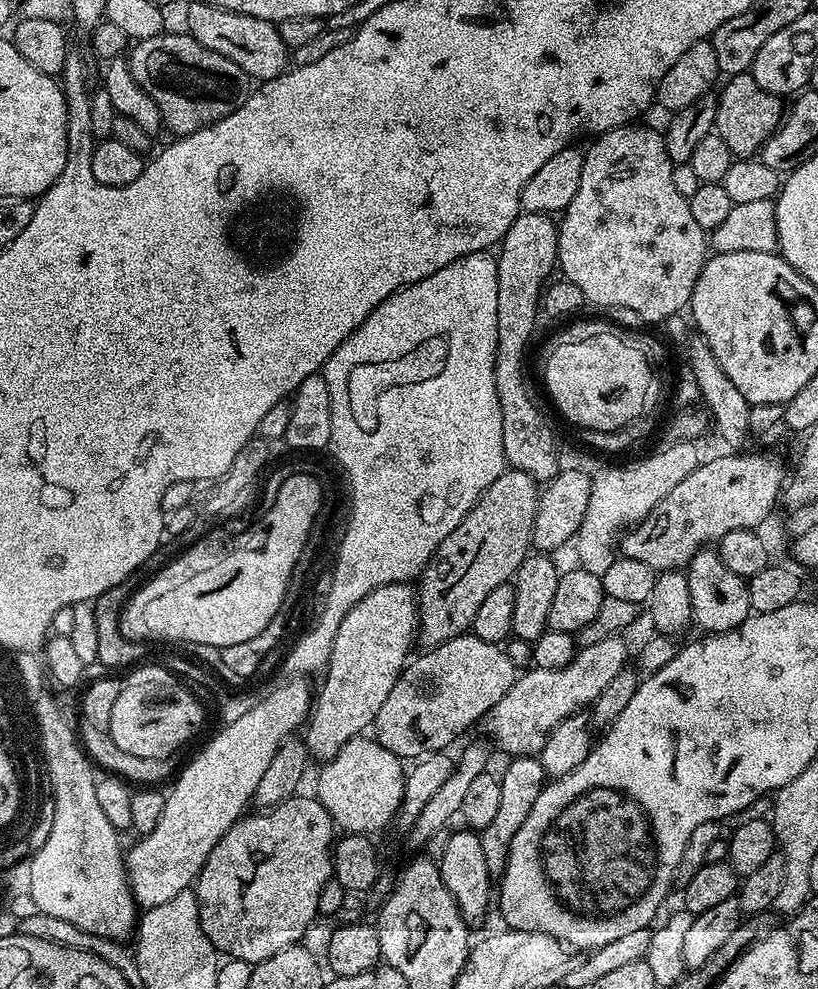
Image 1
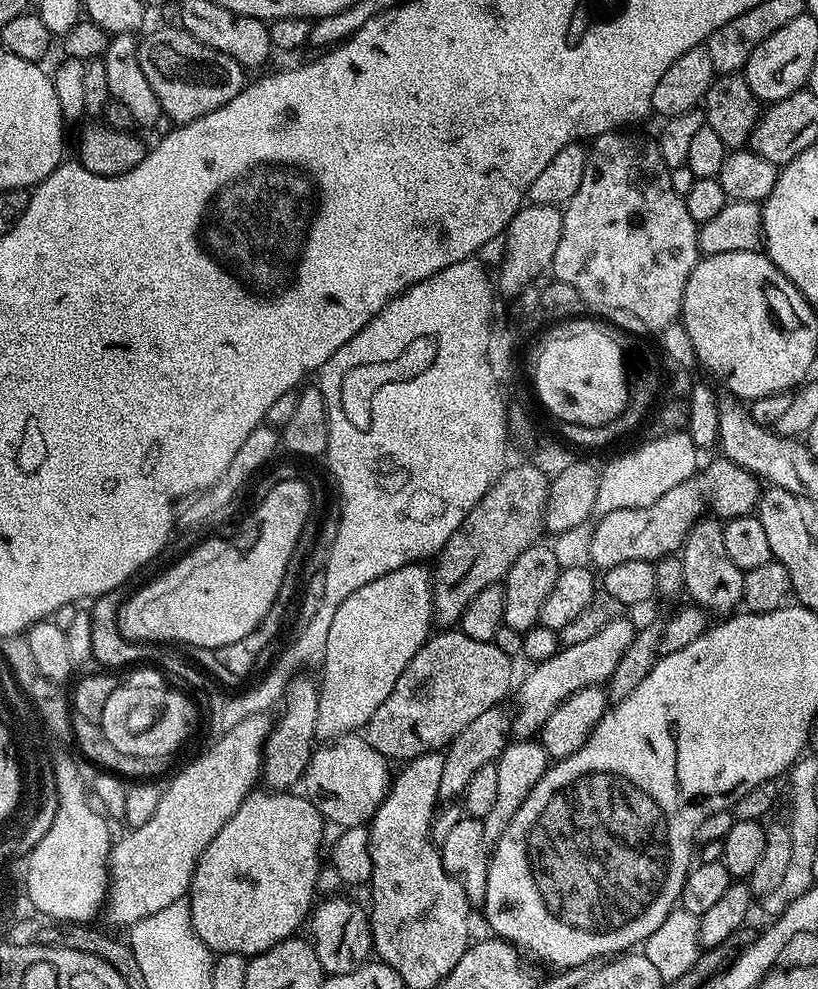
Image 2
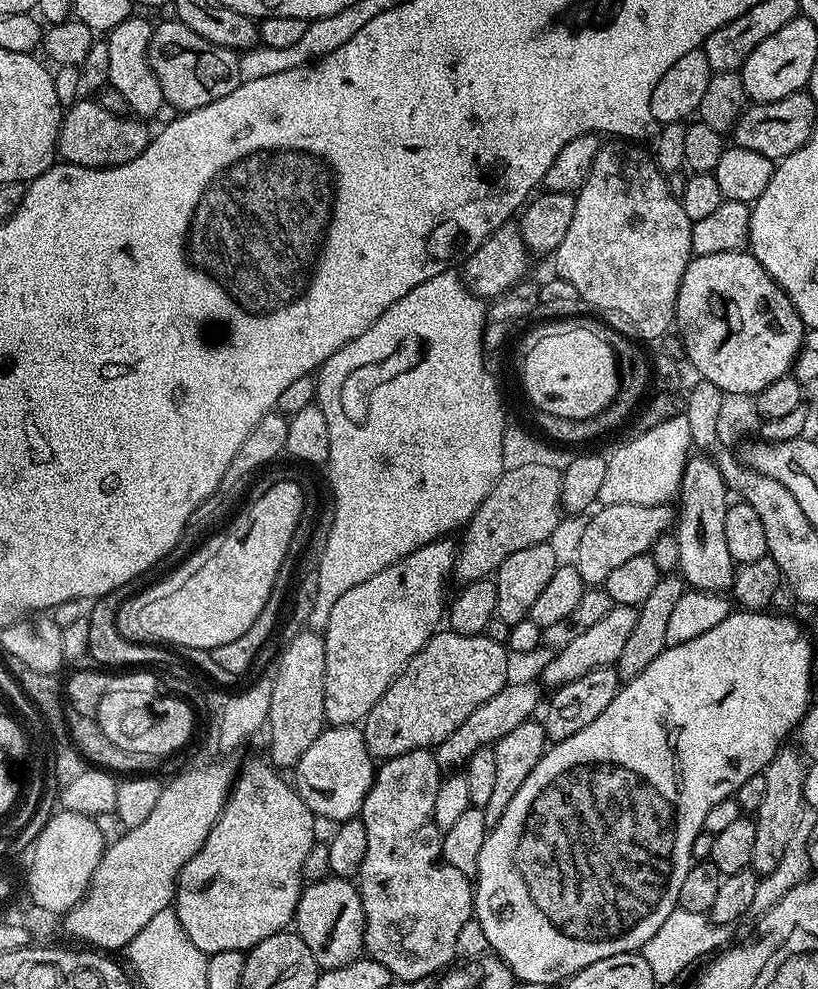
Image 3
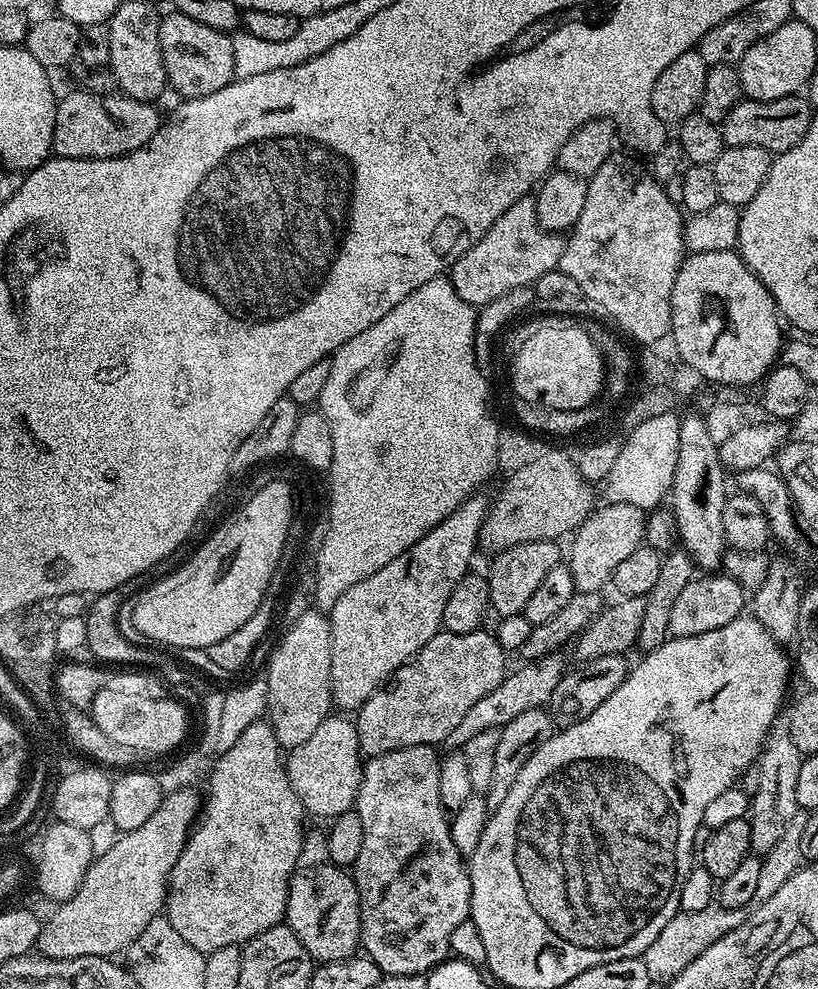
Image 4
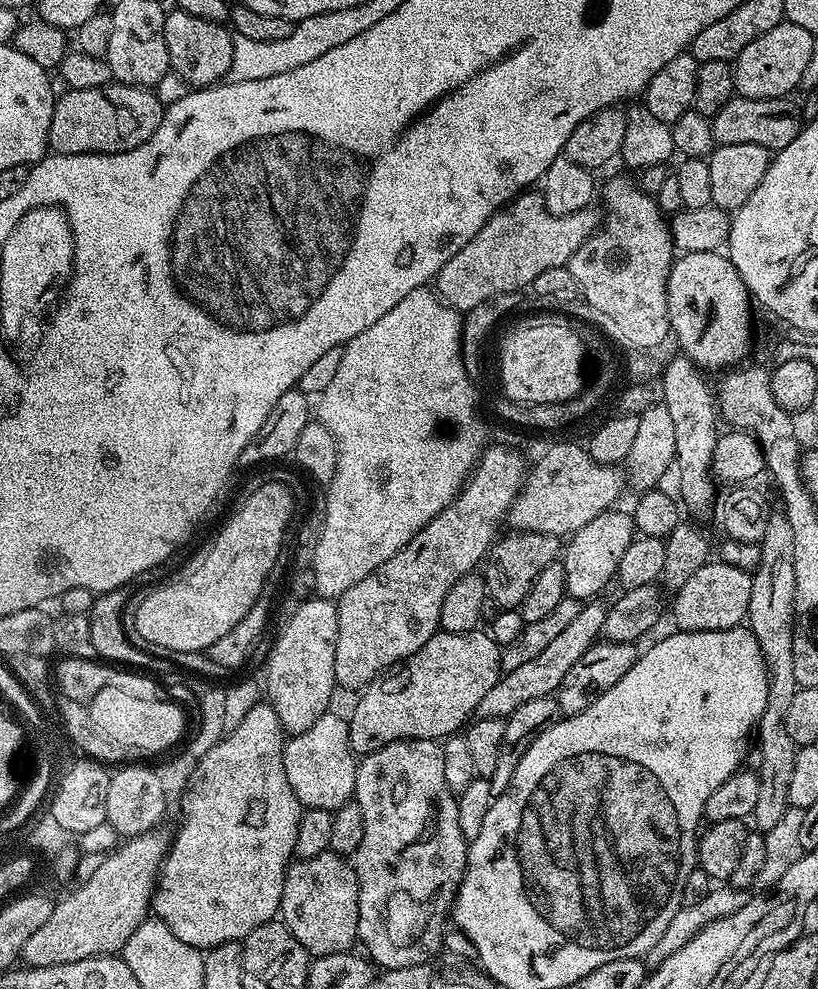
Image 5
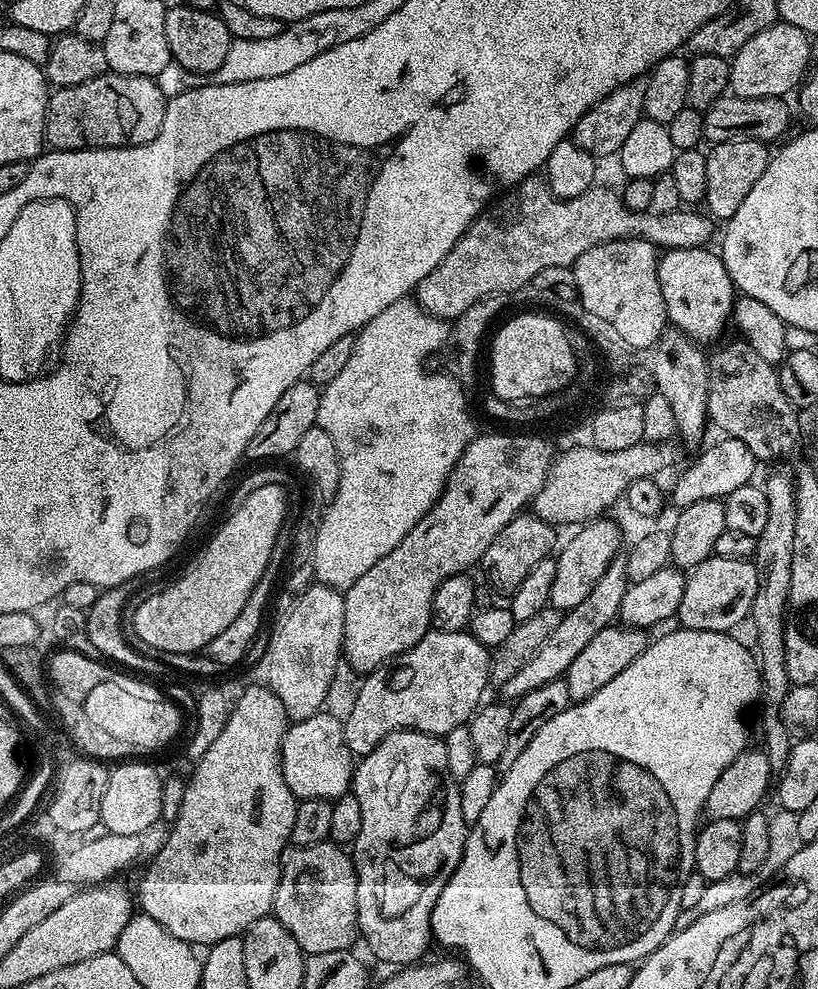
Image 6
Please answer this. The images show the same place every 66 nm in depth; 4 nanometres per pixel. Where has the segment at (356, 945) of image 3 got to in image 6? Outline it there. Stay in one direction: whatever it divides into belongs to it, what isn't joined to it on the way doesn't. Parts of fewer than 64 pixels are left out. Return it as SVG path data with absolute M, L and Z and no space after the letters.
M328 840L314 846L289 847L280 862L280 881L274 894L271 915L275 916L298 942L298 946L308 956L347 952L353 947L352 939L357 939L356 927L356 866L351 855L341 845Z

